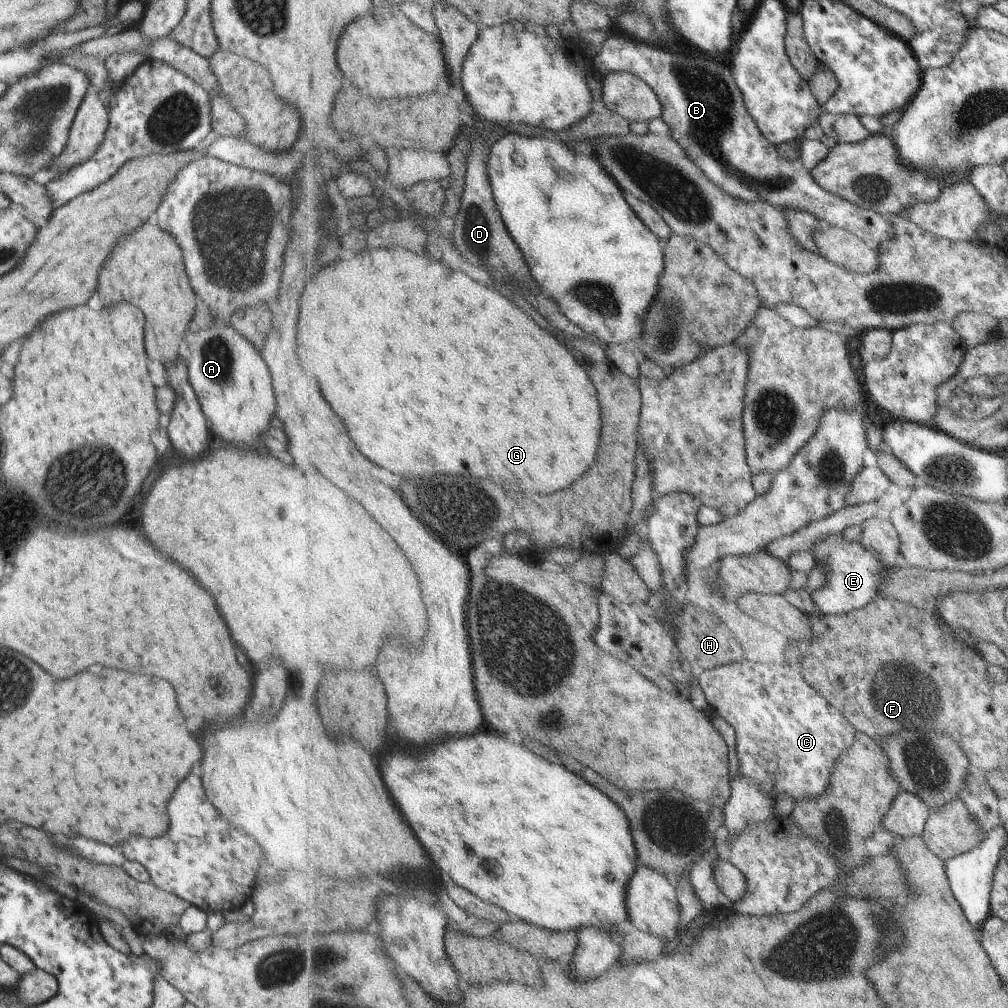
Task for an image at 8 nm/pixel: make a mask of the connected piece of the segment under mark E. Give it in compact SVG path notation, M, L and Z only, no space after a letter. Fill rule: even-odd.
M831 534L825 540L817 542L812 548L817 564L827 572L828 583L821 588L811 590L809 597L823 615L848 614L867 607L879 594L887 566L879 556L867 550L860 540L847 540L843 534Z

